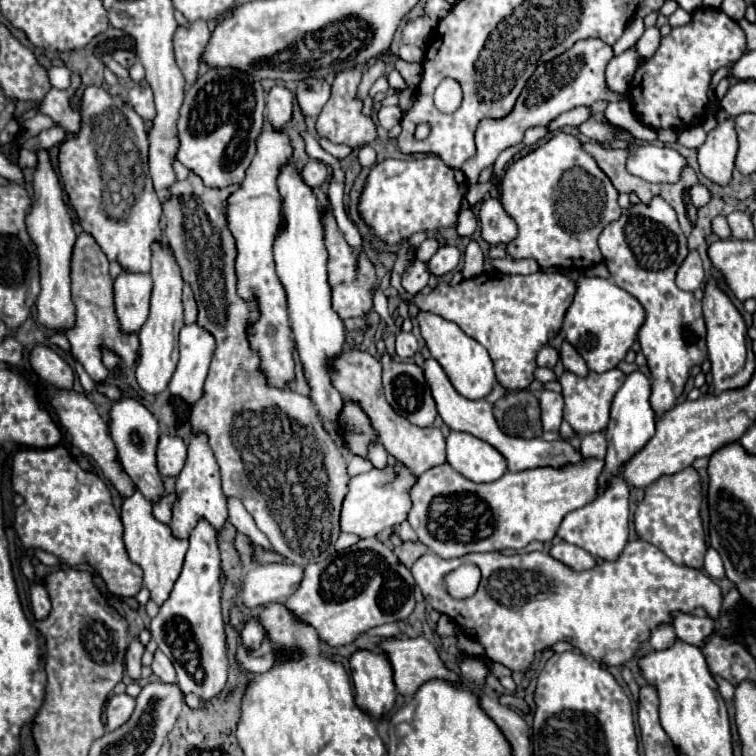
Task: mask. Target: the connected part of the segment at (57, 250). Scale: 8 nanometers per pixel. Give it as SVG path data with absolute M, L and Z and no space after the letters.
M37 150L37 166L33 172L33 196L31 196L31 210L25 218L27 232L37 246L39 268L41 268L41 294L37 298L37 318L47 328L65 330L73 326L73 302L71 302L71 288L69 288L69 260L71 250L75 244L75 230L73 220L67 212L63 202L63 188L59 184L57 172L51 166L49 152Z

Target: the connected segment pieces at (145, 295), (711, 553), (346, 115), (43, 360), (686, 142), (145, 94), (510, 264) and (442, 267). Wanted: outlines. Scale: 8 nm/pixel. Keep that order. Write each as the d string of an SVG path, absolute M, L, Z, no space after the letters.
M123 270L115 280L115 308L123 332L139 332L149 316L151 274Z
M709 548L707 554L705 554L705 572L711 576L711 578L725 578L725 570L723 570L723 560L719 556L719 552L715 548Z
M341 70L337 72L333 84L331 84L331 98L325 104L321 116L317 118L317 134L331 140L333 144L347 144L353 148L361 148L377 138L377 126L371 116L365 116L363 100L357 96L357 86L361 82L361 70Z
M37 344L29 352L31 368L37 372L37 376L57 388L73 388L73 370L71 366L49 346Z
M695 124L695 126L681 128L677 142L683 144L683 146L687 146L687 148L699 148L705 142L705 138L707 138L705 130L699 124Z
M135 86L135 88L131 88L127 100L129 100L131 108L133 108L143 120L153 120L153 116L155 116L155 104L153 104L153 90L151 90L151 88Z
M493 260L493 266L503 274L535 274L539 270L539 264L535 260Z
M443 246L437 250L437 254L429 260L429 272L435 276L443 276L447 272L451 272L461 260L461 252L455 246Z

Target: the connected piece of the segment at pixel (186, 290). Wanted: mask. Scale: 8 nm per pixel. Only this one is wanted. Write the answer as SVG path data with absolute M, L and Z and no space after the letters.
M189 284L183 286L183 306L185 306L185 324L193 324L197 320L197 302L193 298L193 290Z

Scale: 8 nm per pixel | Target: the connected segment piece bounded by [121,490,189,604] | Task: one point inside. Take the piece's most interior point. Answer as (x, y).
(150, 543)

